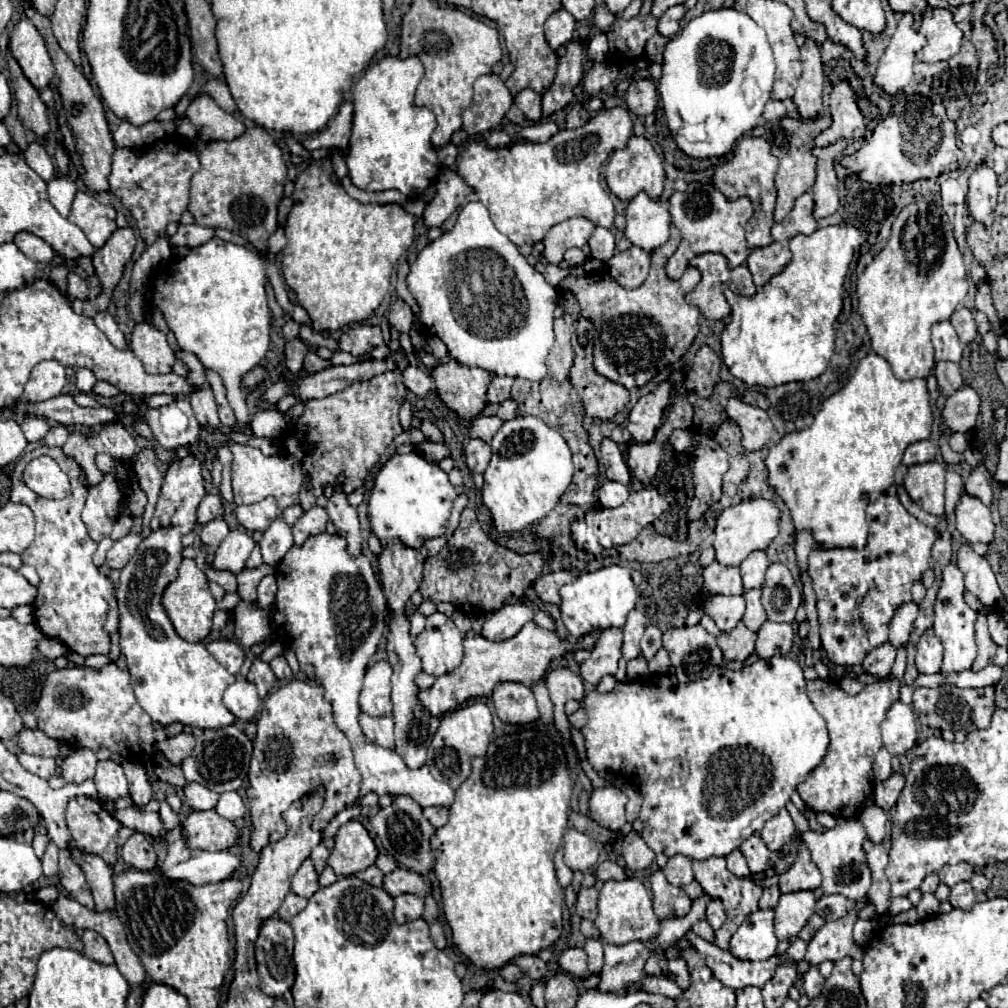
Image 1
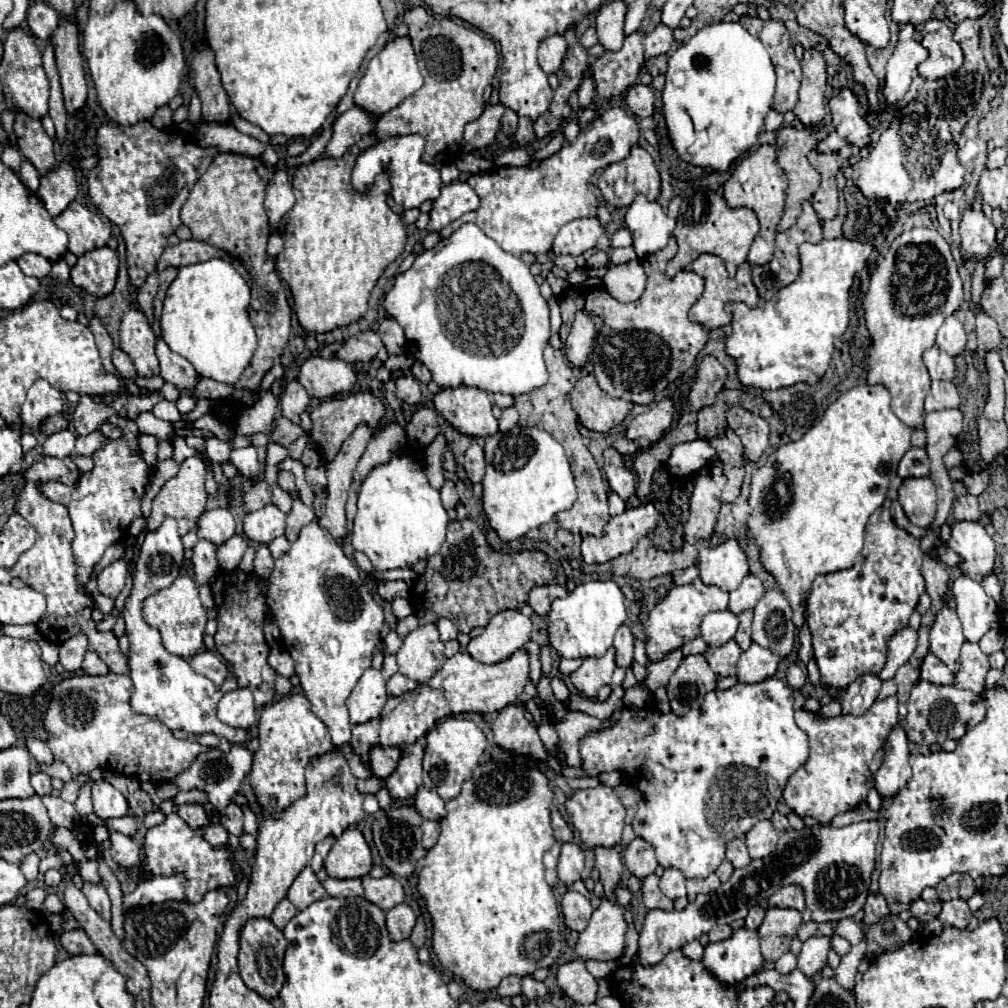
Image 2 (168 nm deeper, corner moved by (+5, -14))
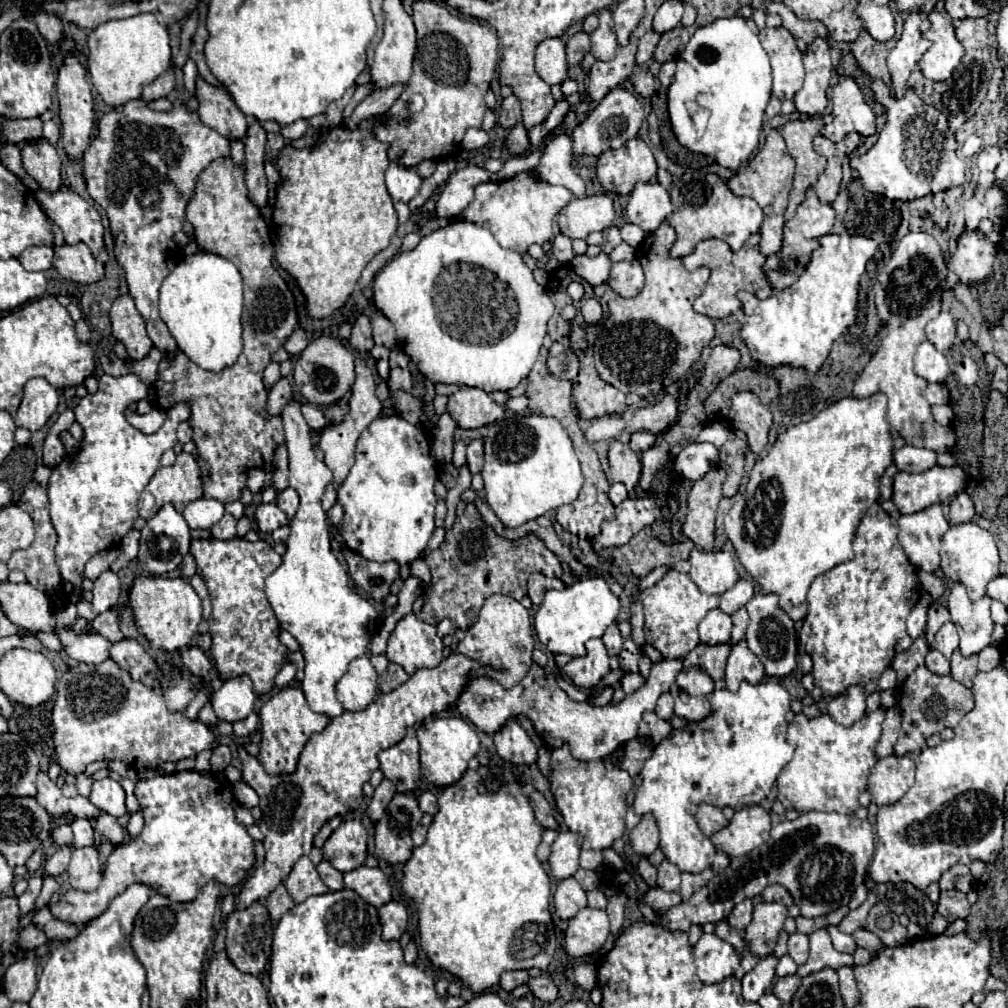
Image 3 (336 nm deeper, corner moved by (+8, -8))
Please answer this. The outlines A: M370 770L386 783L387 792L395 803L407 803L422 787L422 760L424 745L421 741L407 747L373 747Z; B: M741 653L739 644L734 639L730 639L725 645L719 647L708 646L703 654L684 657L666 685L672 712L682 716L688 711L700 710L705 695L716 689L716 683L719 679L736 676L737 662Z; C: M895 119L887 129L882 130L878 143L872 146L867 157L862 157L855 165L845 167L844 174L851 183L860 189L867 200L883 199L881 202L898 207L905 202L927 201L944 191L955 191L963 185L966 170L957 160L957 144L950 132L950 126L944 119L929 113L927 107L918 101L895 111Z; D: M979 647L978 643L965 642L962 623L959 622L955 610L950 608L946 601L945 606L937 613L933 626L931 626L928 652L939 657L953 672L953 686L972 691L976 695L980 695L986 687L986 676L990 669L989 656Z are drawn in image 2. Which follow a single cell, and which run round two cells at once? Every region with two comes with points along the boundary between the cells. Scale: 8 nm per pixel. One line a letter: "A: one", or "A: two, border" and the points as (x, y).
A: two, border (402, 748), (402, 754), (396, 769), (383, 779)
B: two, border (702, 654), (709, 667), (717, 680)
C: one
D: two, border (966, 642), (961, 646), (958, 668), (955, 673)

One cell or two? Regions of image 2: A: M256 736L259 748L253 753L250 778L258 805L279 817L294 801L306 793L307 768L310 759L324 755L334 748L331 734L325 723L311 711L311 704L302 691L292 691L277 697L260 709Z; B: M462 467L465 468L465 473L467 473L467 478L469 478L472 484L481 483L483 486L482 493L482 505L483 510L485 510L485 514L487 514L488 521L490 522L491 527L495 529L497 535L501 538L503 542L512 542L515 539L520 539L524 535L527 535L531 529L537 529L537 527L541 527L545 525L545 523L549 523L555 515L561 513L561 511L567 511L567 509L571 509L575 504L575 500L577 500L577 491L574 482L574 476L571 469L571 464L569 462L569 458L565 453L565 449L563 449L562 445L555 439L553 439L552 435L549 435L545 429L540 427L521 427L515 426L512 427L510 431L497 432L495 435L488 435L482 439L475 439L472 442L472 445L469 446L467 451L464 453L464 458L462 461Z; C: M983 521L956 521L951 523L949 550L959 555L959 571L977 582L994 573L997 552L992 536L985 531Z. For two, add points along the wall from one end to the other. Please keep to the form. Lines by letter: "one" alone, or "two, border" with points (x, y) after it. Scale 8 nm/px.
A: one
B: two, border (482, 440), (485, 469), (480, 482)
C: one

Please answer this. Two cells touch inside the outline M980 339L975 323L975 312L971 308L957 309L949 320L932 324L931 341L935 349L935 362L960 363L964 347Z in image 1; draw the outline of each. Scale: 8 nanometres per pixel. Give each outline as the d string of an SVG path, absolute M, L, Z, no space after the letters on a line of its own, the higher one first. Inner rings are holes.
M970 307L957 309L949 321L952 322L962 346L966 347L972 341L980 339L975 323L975 312L971 311Z
M949 320L937 321L932 324L931 341L935 349L935 362L937 361L953 361L960 363L964 354L964 346L962 346L957 336L952 322Z

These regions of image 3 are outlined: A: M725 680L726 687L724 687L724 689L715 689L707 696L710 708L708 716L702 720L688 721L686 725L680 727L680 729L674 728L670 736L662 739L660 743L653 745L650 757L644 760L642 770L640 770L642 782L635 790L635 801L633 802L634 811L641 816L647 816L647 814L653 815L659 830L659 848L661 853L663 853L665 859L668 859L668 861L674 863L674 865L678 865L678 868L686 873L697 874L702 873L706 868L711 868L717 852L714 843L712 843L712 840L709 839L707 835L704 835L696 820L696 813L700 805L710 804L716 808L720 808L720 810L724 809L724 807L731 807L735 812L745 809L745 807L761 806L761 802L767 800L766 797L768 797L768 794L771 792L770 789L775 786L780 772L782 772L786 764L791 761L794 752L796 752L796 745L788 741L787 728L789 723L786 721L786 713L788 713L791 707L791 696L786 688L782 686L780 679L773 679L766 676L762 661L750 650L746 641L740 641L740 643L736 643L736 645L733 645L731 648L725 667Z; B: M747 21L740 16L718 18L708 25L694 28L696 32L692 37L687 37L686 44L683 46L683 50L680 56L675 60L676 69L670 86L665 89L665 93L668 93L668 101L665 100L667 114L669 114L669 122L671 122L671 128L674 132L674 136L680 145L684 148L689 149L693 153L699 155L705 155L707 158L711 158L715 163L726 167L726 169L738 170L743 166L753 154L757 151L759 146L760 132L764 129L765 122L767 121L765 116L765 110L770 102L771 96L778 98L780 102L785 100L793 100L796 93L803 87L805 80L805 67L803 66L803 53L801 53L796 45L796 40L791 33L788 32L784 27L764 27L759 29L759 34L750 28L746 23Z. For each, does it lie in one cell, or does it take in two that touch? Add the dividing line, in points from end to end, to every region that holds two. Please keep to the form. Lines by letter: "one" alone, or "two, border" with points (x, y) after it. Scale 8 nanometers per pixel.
A: two, border (767, 677), (755, 683), (745, 680), (734, 691), (726, 688)
B: two, border (758, 34), (759, 43), (770, 62), (772, 77), (771, 95)

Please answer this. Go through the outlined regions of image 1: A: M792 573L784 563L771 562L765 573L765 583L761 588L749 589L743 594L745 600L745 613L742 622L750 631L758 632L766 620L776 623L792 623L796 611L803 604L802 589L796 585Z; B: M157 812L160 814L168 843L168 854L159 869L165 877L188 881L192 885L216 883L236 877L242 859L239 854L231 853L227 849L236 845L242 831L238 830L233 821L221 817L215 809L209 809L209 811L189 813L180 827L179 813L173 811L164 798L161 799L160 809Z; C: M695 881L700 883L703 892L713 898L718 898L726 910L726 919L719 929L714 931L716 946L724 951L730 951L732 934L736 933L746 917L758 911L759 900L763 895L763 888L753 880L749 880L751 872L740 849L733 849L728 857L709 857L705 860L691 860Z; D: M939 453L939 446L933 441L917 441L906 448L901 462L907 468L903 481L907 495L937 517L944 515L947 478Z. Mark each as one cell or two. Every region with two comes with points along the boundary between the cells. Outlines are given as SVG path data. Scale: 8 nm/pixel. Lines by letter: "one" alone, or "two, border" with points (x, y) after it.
A: two, border (761, 588), (760, 602), (767, 619)
B: two, border (181, 827), (180, 835), (182, 840), (190, 848), (208, 851), (226, 850)
C: two, border (725, 857), (726, 867), (732, 873), (748, 879)
D: two, border (937, 460), (912, 464), (907, 468)

